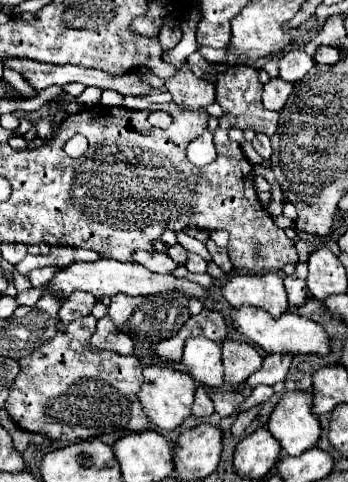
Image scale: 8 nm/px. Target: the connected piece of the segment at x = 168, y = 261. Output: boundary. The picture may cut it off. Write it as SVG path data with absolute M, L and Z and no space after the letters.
M139 250L139 252L135 252L133 262L139 262L141 266L145 266L147 270L157 272L157 274L171 274L175 268L181 266L181 264L173 262L173 258L167 252L157 252L157 250L153 250L153 252Z

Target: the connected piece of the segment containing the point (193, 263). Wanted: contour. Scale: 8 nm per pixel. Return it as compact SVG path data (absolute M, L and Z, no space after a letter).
M189 254L185 266L187 266L191 272L195 272L195 274L205 274L205 272L207 272L207 262L205 262L201 256L197 256L197 254Z

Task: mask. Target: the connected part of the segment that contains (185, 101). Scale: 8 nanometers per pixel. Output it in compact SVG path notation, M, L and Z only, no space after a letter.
M189 66L181 68L173 78L165 80L173 100L187 108L205 108L215 102L215 82L197 78Z

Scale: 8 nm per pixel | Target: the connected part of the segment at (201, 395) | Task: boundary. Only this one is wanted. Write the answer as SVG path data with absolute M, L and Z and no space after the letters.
M199 386L195 392L195 404L193 404L193 416L207 416L213 412L213 400L207 396L207 388Z

